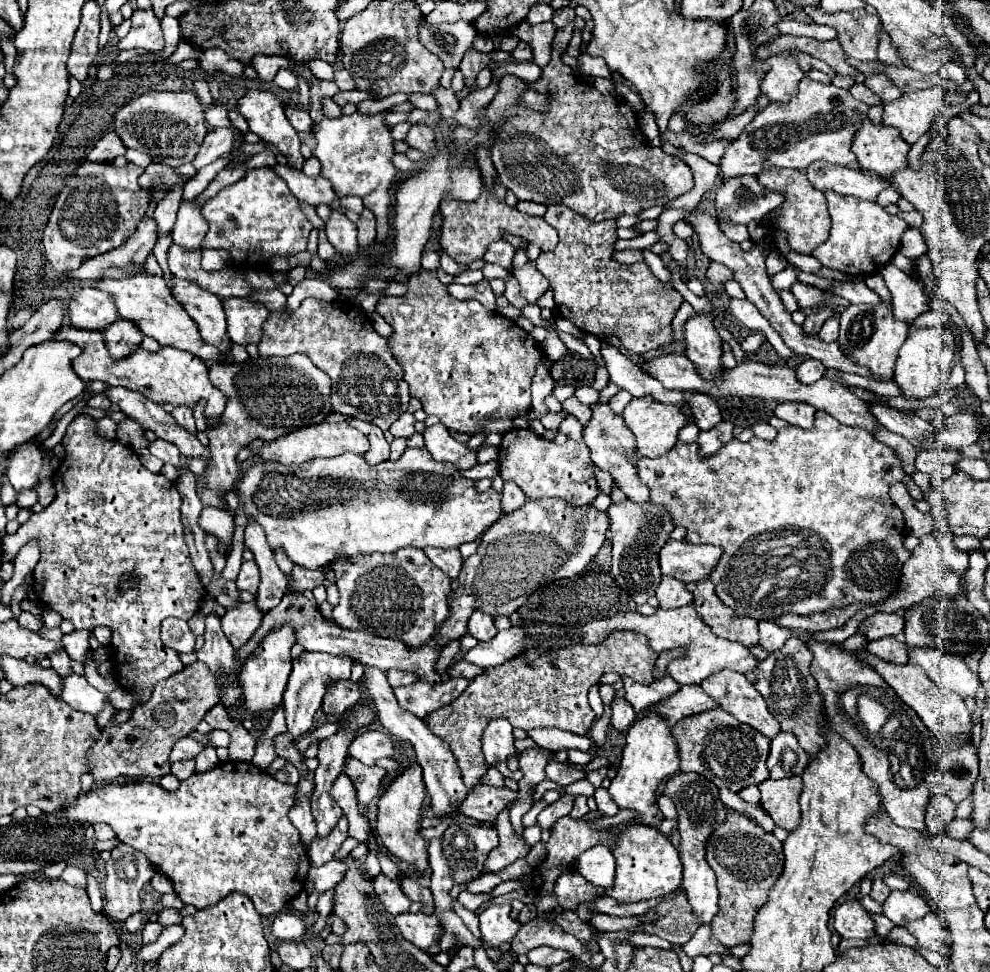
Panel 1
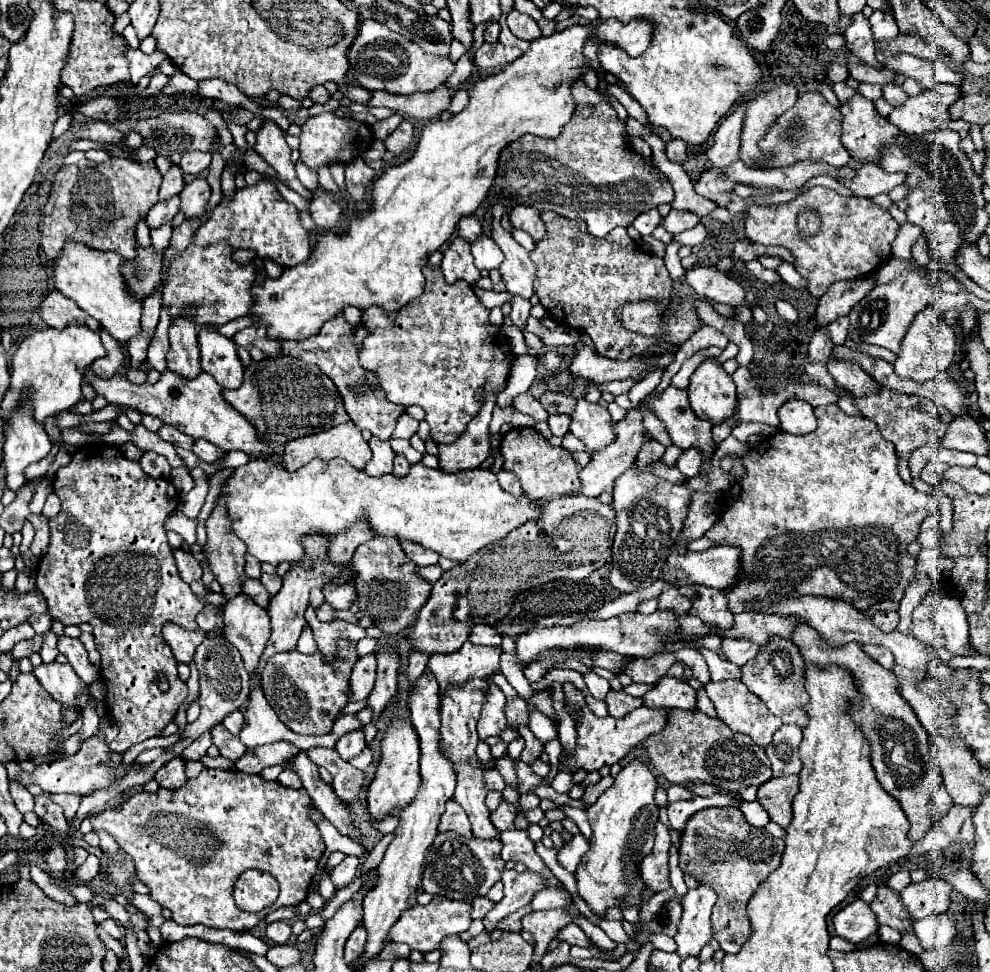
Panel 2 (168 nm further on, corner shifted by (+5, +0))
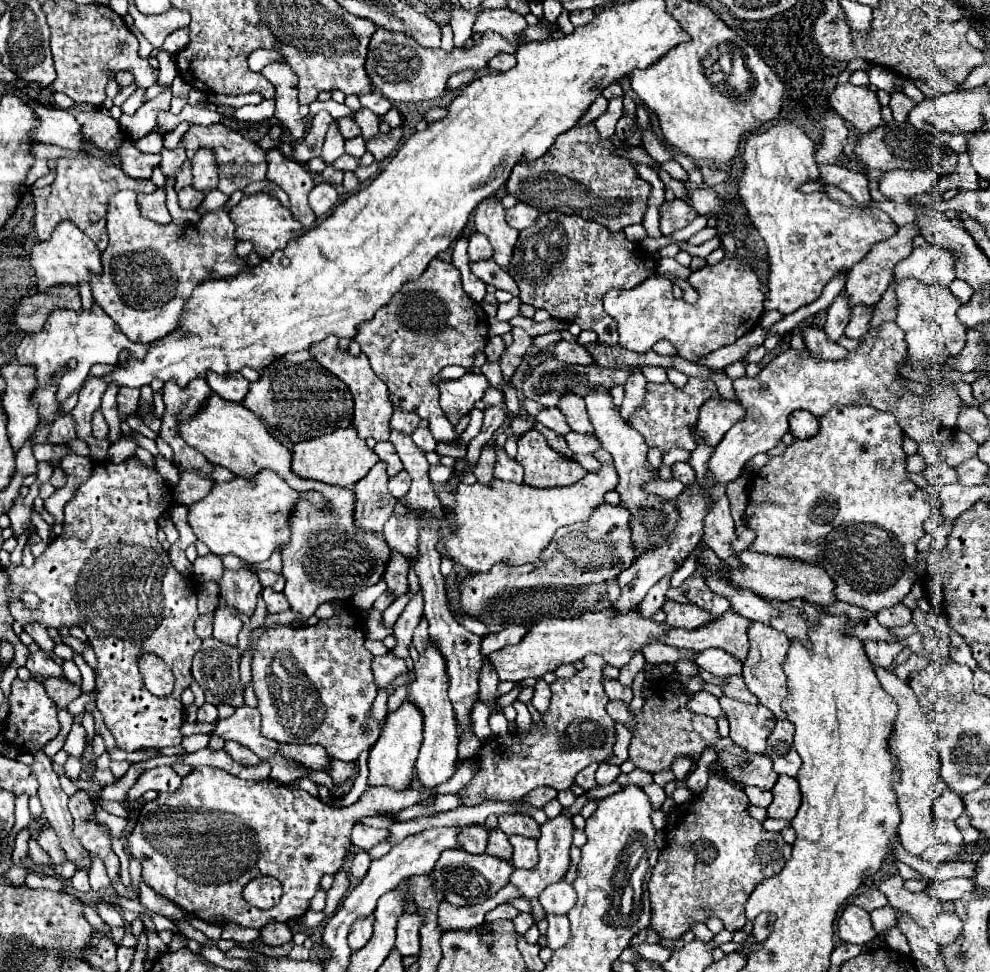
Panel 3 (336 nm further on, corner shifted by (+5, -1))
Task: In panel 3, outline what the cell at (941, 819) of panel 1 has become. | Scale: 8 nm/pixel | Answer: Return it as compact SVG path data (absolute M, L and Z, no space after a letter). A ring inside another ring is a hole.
M944 790L942 796L934 802L934 816L942 820L956 820L964 812L962 796L954 794L952 790Z

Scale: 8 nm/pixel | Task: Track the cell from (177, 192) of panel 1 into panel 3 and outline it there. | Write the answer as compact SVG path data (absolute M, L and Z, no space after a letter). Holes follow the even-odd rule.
M180 142L174 150L162 148L160 156L162 156L160 168L162 168L164 176L170 176L170 174L176 174L176 172L180 170L180 166L186 162L186 148L184 148L184 144Z

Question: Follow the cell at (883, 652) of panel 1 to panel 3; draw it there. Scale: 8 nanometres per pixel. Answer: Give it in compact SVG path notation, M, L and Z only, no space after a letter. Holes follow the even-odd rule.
M866 640L864 642L866 646L866 654L870 658L870 662L874 666L880 666L880 668L888 668L894 658L902 652L904 644L900 640L894 640L894 642L884 642L884 640Z

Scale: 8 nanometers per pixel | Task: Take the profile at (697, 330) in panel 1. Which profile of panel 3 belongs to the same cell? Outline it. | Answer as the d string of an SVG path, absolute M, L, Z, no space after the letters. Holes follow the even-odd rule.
M708 400L702 408L700 408L700 416L698 416L698 434L702 436L706 446L718 446L720 440L724 438L724 434L744 418L744 408L740 402L732 402L732 400Z

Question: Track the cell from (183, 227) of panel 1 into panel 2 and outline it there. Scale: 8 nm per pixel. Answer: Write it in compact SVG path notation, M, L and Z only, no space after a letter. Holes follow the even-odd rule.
M196 177L190 181L182 193L180 193L180 213L184 213L186 219L200 219L206 213L208 199L210 199L210 185L206 179Z

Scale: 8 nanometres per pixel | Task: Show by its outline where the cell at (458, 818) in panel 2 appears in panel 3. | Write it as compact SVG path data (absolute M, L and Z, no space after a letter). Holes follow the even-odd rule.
M472 824L472 826L464 826L462 828L462 836L458 836L458 840L462 840L462 848L470 854L484 854L486 852L486 844L488 844L488 830L480 824Z

